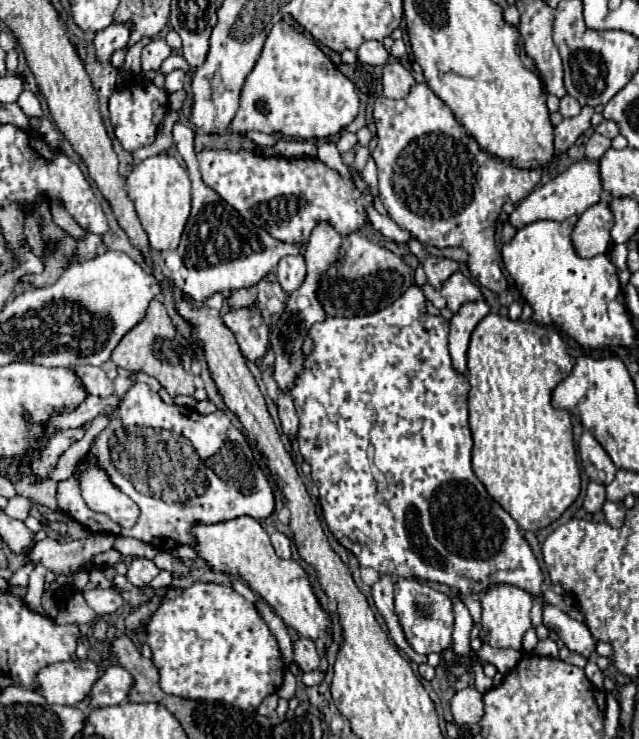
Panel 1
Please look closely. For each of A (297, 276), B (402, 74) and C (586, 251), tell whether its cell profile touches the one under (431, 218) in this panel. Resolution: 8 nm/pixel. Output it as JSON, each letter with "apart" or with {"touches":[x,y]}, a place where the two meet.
{"A":"apart","B":{"touches":[400,98]},"C":"apart"}

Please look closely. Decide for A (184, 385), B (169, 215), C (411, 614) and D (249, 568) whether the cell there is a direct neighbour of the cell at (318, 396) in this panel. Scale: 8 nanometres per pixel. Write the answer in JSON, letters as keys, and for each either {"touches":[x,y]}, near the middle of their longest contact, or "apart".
{"A":"apart","B":"apart","C":{"touches":[408,577]},"D":"apart"}

